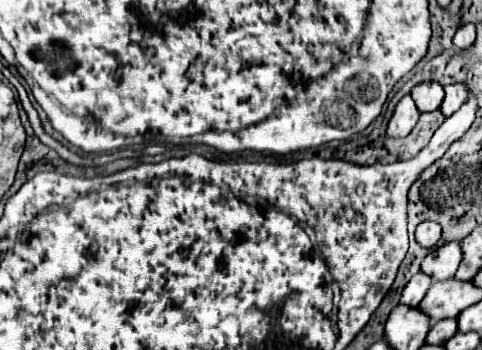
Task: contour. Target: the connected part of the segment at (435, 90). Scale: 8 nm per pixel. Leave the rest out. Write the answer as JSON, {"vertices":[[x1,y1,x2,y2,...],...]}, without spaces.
{"vertices":[[423,81,419,85,413,87,411,91,411,97,419,109,419,113,431,113,431,111,437,111,441,101,443,101,443,87,439,83,433,83,433,81]]}

